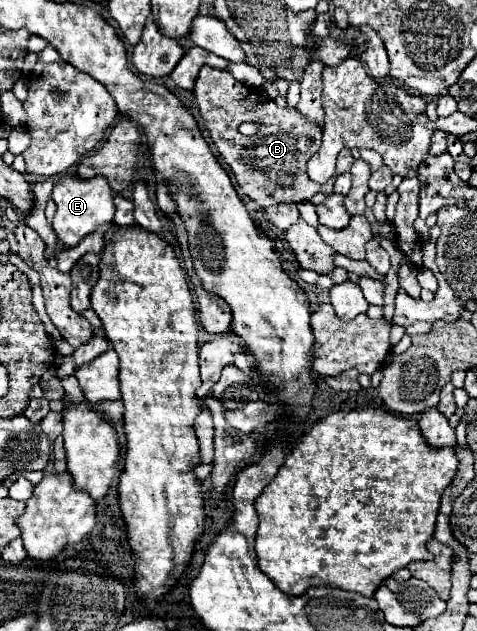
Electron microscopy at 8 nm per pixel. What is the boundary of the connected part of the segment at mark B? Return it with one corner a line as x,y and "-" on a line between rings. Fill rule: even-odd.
203,65
193,89
199,113
205,127
217,145
221,157
231,167
243,193
261,207
277,203
303,203
315,193
333,193
335,179
315,183
309,179
305,165
321,145
321,129
315,121
303,117
297,107
279,107
267,99
261,89
237,81
229,71
219,71
-
251,121
259,127
257,135
245,137
239,133
239,123

